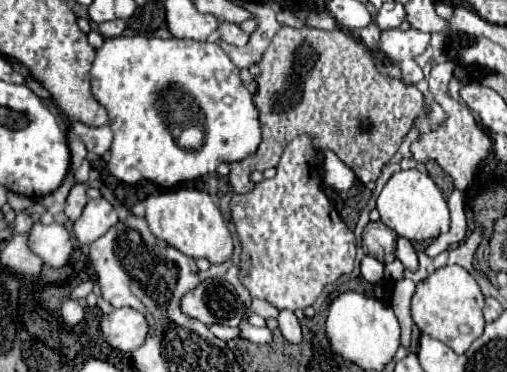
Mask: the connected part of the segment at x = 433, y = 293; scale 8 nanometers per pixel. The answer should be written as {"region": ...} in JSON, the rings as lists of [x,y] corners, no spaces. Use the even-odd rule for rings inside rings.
{"region":[[[448,264],[434,270],[428,278],[416,284],[416,294],[412,296],[412,320],[422,330],[446,346],[450,346],[456,354],[464,354],[470,344],[482,336],[484,332],[484,294],[472,274],[458,264]]]}

